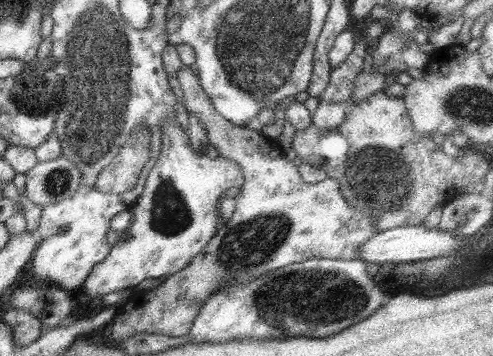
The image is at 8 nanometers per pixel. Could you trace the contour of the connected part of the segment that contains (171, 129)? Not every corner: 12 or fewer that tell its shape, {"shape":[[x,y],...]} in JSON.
{"shape":[[177,121],[121,241],[82,286],[102,298],[185,269],[241,168]]}

